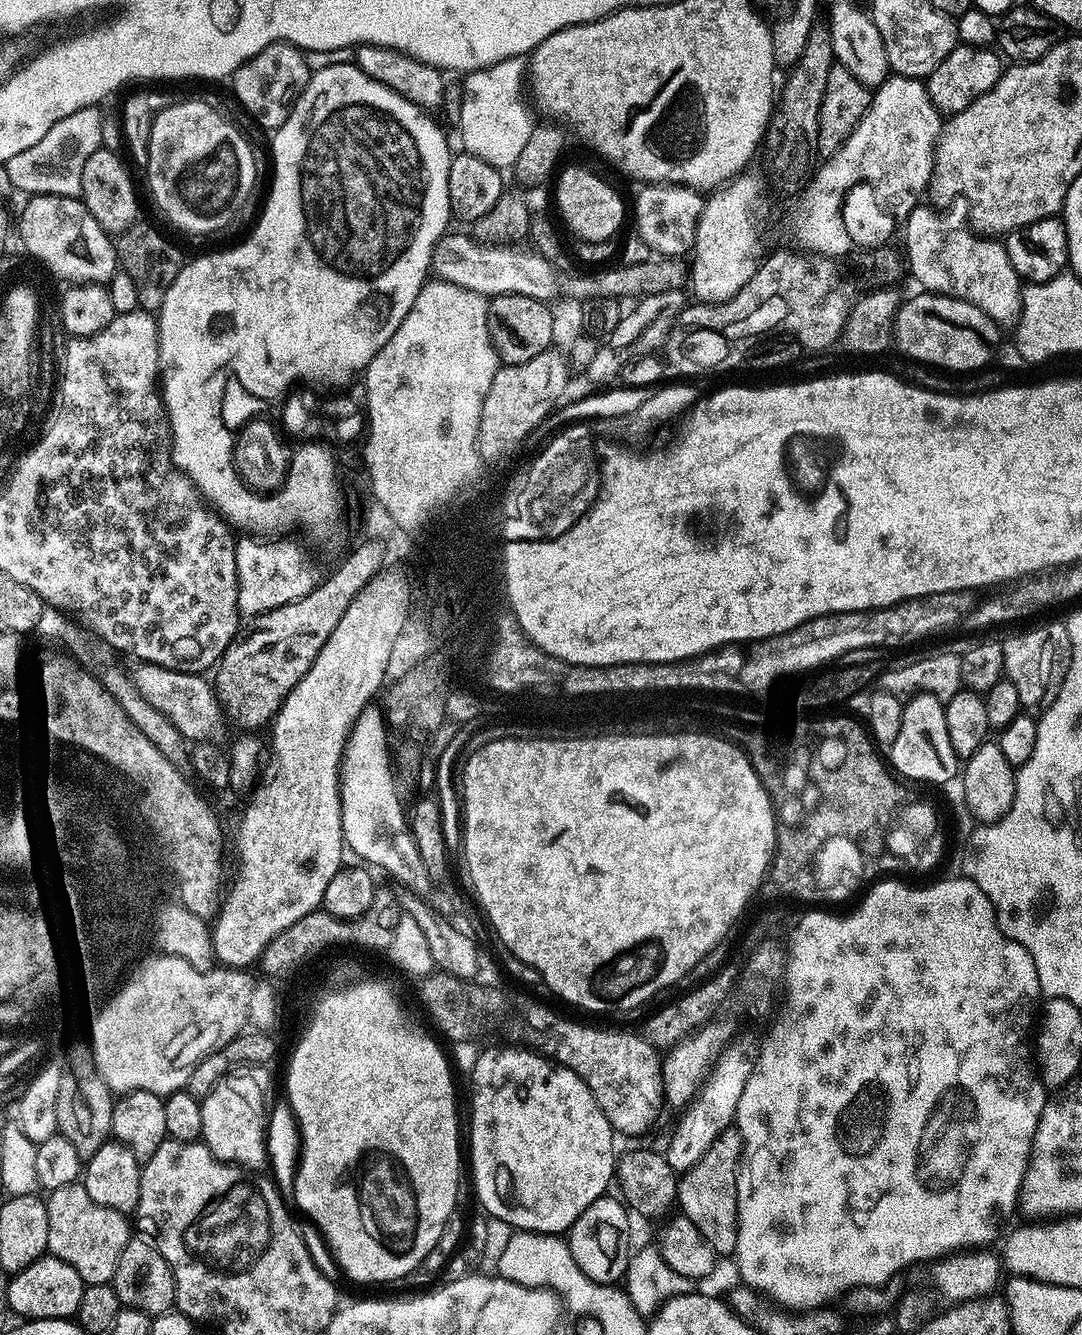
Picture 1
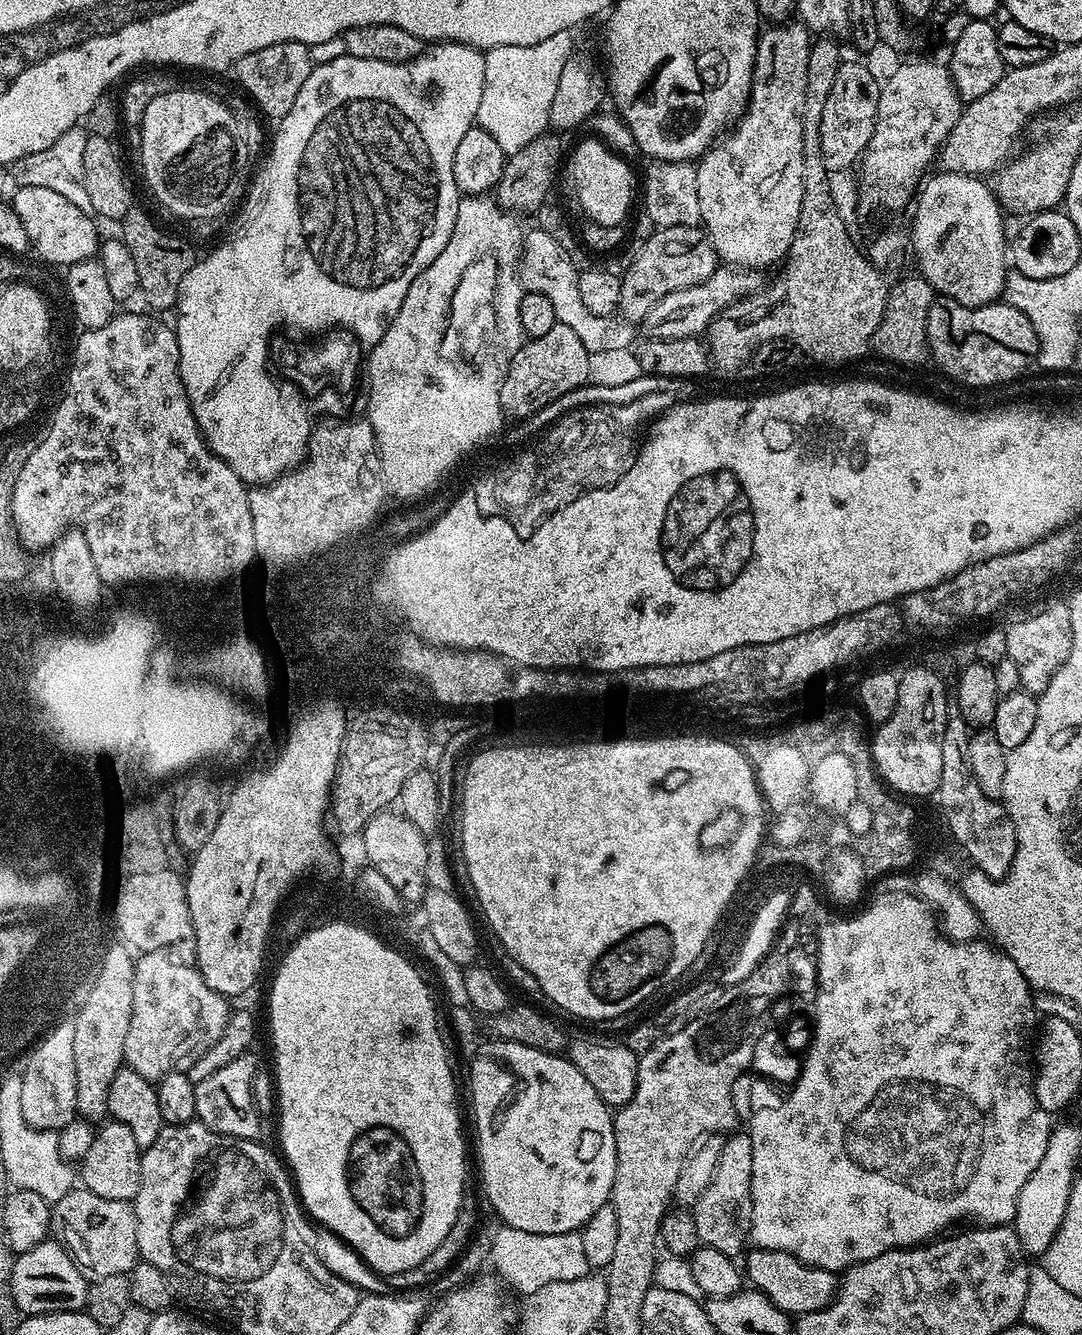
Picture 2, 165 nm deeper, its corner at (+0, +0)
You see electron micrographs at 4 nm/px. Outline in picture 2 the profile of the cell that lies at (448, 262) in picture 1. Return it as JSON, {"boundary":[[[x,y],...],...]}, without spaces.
{"boundary":[[[539,230],[529,231],[524,242],[524,251],[520,257],[518,271],[520,273],[520,282],[529,292],[541,292],[546,294],[546,298],[550,298],[550,306],[554,306],[554,314],[557,321],[566,326],[570,326],[570,330],[574,330],[574,334],[578,334],[578,339],[582,342],[582,346],[586,346],[589,353],[601,353],[608,350],[628,350],[633,347],[632,339],[636,336],[637,329],[629,324],[623,318],[616,316],[596,316],[582,303],[582,298],[578,294],[578,268],[575,268],[573,257],[569,256],[566,250],[562,250],[562,246],[558,246],[558,242],[554,242],[554,238],[550,238],[550,234]]]}

